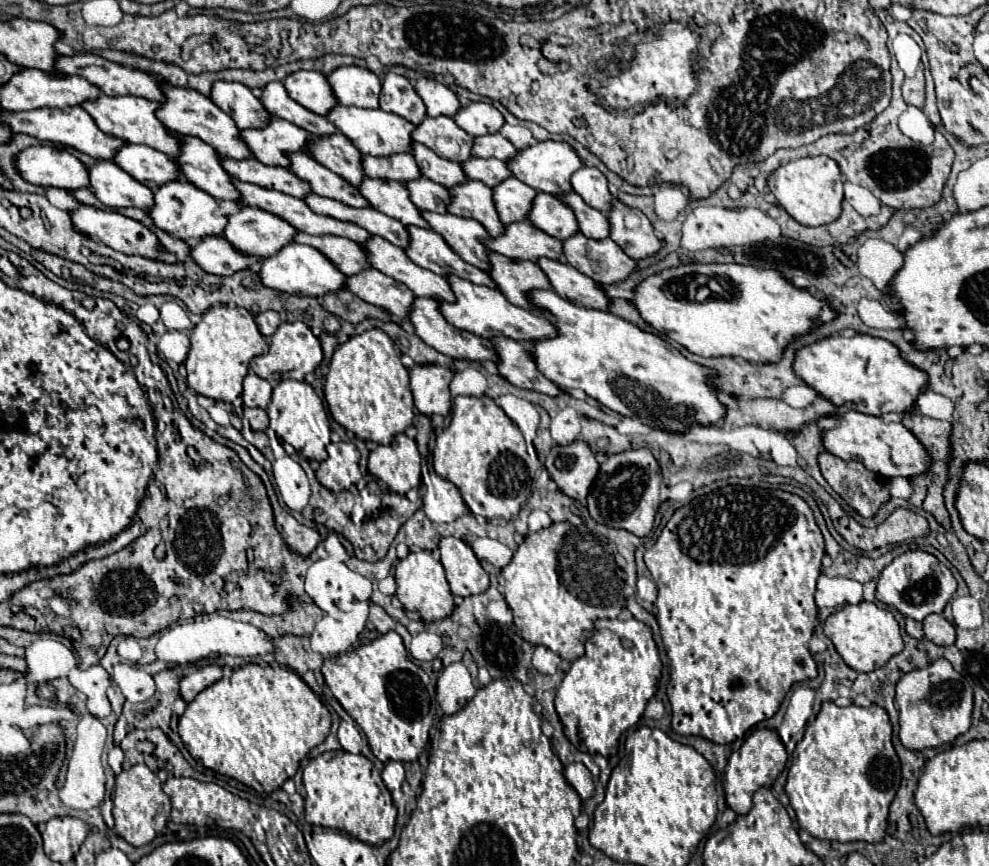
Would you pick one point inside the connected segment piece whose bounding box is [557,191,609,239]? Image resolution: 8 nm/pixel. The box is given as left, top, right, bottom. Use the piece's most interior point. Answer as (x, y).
(592, 223)

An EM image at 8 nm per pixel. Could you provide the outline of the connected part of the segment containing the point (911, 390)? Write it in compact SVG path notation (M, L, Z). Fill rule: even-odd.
M855 333L851 337L845 335L831 335L821 341L815 341L811 345L805 345L795 351L795 361L793 361L793 373L811 389L817 391L823 399L831 401L835 407L847 407L855 409L867 415L885 415L885 413L903 413L905 409L911 409L917 395L923 391L927 383L927 375L919 371L917 367L905 363L897 351L895 345L891 345L885 339L871 337L871 335L861 335Z

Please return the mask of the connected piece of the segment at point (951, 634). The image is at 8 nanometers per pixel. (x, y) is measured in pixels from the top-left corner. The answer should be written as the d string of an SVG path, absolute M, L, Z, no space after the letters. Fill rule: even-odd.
M929 615L923 621L925 639L933 641L935 645L953 645L955 643L955 627L943 615Z

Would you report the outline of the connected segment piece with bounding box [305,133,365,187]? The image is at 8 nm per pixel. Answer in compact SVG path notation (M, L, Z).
M333 133L333 135L325 135L325 137L313 137L305 145L305 151L317 163L325 165L333 173L337 173L341 179L349 181L353 187L357 187L365 177L363 169L361 169L359 149L341 133Z

